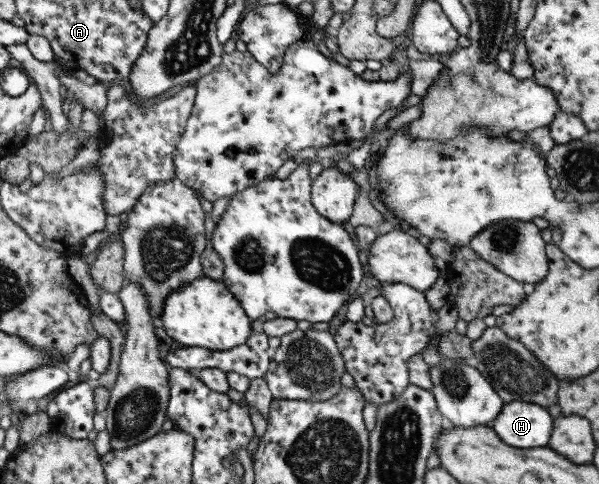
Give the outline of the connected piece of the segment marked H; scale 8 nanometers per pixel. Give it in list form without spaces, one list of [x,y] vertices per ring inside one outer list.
[[[510,401],[488,425],[510,447],[532,449],[547,447],[553,417],[534,403]]]

